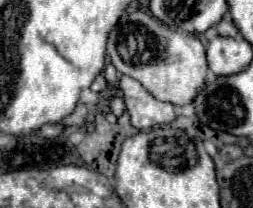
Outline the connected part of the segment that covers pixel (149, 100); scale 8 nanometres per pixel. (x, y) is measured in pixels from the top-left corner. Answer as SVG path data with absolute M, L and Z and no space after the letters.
M122 77L120 89L124 91L124 101L136 129L148 129L152 125L164 125L176 119L176 107L172 103L164 103L154 99L136 79Z

